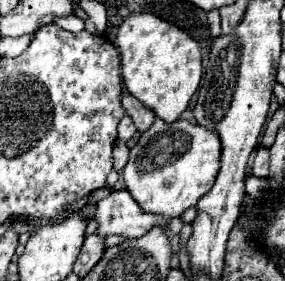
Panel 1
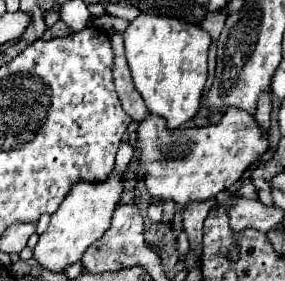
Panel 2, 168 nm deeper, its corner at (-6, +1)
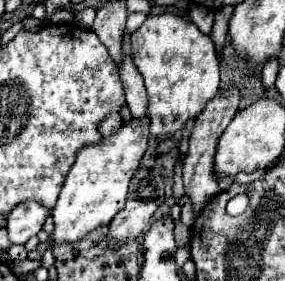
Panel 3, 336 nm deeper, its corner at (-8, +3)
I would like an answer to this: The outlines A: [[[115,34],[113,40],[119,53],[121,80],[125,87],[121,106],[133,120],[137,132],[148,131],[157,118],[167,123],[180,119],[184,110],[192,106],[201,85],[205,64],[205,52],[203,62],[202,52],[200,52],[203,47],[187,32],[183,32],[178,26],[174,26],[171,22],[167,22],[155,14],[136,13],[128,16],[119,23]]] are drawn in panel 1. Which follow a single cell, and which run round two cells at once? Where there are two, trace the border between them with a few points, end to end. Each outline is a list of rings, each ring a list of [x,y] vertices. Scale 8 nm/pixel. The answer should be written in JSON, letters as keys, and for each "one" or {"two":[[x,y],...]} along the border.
{"A":{"two":[[125,91],[147,106],[157,117]]}}

